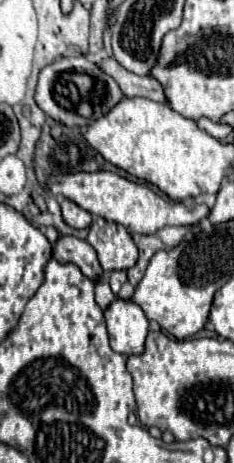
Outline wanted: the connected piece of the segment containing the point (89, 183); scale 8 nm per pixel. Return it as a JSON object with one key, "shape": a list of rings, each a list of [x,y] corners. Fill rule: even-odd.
{"shape":[[[77,172],[49,178],[49,190],[55,196],[65,196],[77,202],[87,212],[101,216],[109,222],[123,224],[131,234],[155,234],[163,226],[189,226],[199,224],[209,216],[209,208],[197,202],[173,202],[157,192],[153,192],[146,183],[131,181],[116,172]]]}

